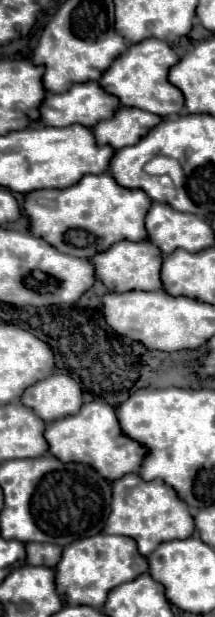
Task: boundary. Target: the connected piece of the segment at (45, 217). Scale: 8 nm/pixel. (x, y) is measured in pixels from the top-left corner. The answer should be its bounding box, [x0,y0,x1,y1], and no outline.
[25,172,151,258]

